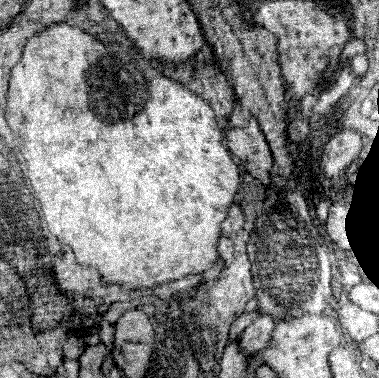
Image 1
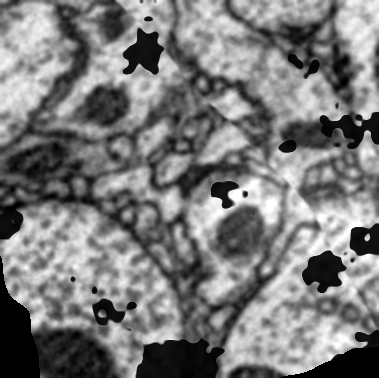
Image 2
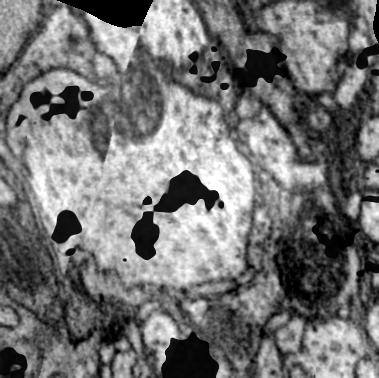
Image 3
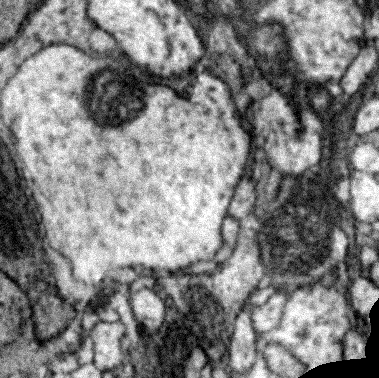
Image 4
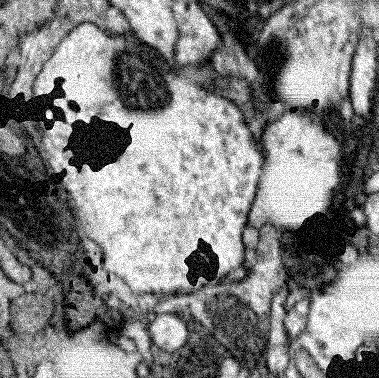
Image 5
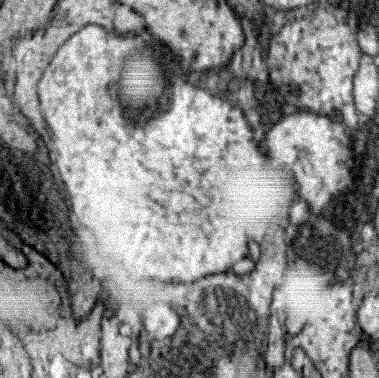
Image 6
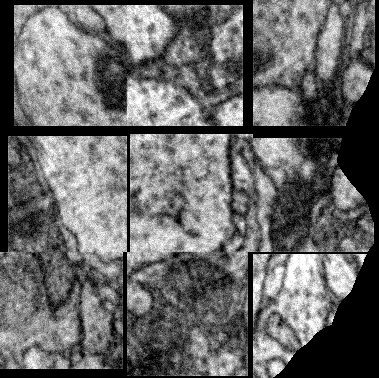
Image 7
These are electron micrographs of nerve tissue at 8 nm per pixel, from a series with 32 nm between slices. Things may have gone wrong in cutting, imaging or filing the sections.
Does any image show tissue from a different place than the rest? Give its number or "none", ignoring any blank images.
2

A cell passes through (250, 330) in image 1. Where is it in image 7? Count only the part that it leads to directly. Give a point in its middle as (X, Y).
(272, 285)

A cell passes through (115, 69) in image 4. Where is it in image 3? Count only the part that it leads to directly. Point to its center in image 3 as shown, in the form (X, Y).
(151, 184)

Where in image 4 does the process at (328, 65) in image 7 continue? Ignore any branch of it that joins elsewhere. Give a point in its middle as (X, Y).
(363, 65)

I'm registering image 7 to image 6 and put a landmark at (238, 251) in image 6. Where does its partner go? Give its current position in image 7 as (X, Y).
(225, 232)

